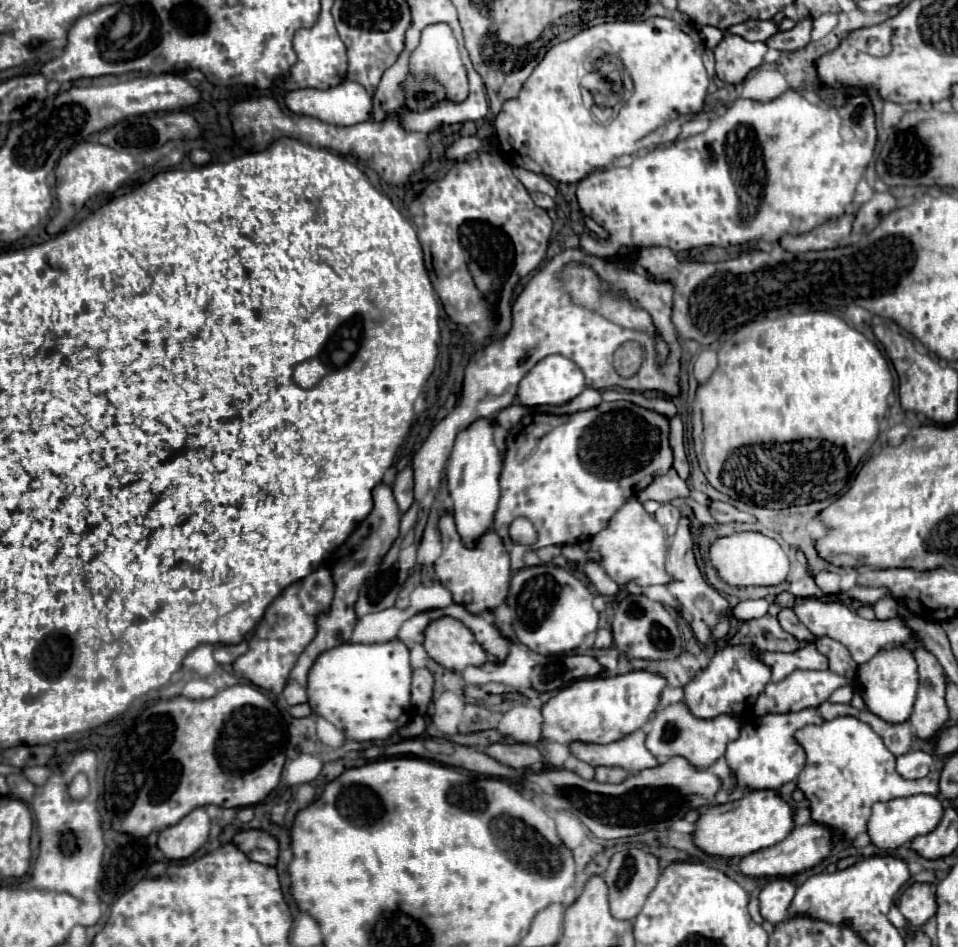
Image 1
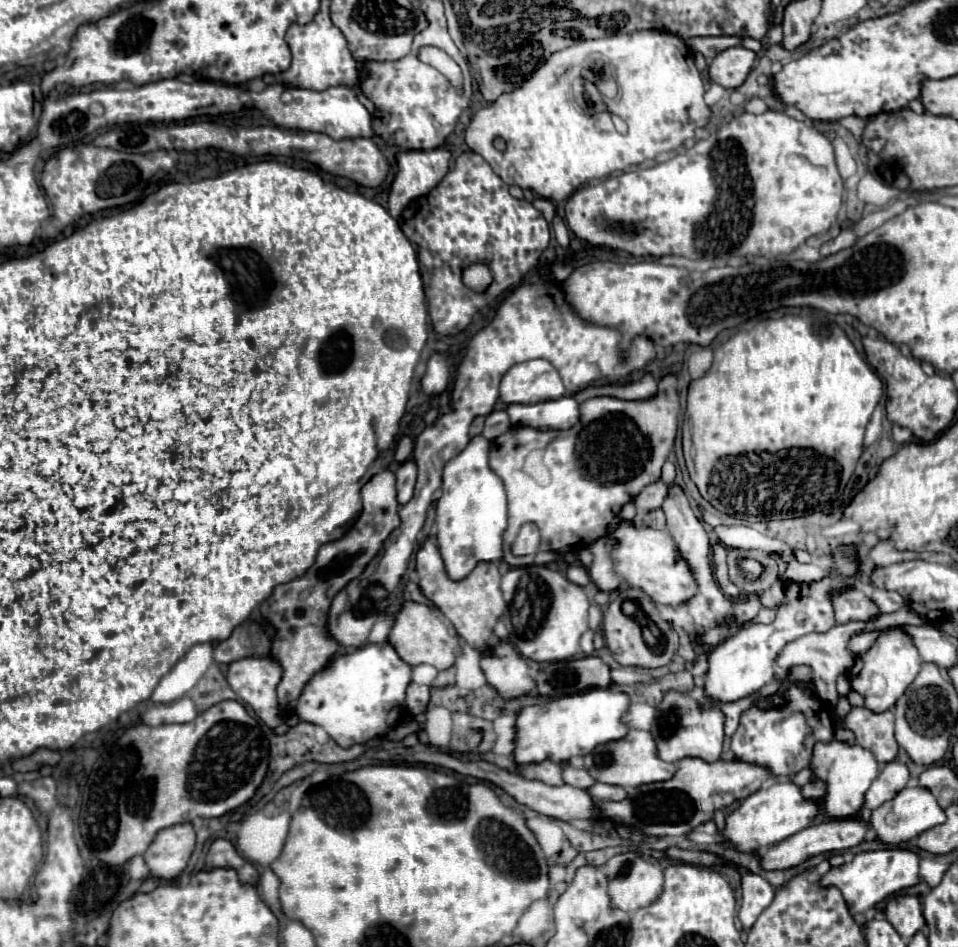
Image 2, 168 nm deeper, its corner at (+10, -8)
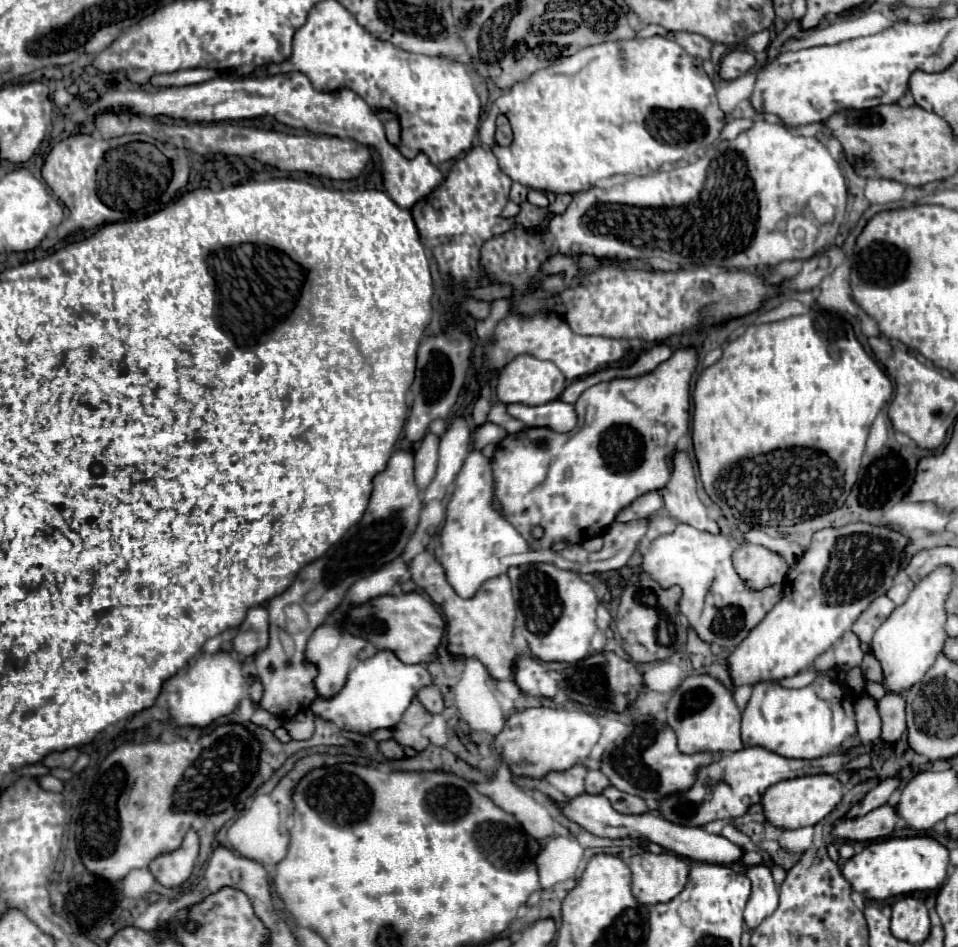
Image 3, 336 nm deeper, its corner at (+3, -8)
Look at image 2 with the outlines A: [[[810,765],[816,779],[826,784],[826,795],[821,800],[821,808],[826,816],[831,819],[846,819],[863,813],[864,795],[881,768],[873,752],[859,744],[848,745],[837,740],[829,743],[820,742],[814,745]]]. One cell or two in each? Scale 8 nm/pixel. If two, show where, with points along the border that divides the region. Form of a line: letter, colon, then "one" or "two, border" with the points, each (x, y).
A: one

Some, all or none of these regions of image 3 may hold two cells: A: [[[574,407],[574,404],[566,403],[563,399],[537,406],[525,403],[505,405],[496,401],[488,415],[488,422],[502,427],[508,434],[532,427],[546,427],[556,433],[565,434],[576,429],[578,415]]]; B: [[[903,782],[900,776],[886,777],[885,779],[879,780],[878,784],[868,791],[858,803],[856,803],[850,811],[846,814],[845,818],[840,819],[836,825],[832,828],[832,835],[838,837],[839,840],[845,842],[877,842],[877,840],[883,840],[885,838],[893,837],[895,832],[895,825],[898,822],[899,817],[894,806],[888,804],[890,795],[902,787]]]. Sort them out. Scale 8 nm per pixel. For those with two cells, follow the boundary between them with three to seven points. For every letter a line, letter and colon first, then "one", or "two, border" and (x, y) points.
A: two, border (506, 405), (506, 410), (525, 427)
B: two, border (887, 804), (878, 806), (859, 816), (845, 817)

